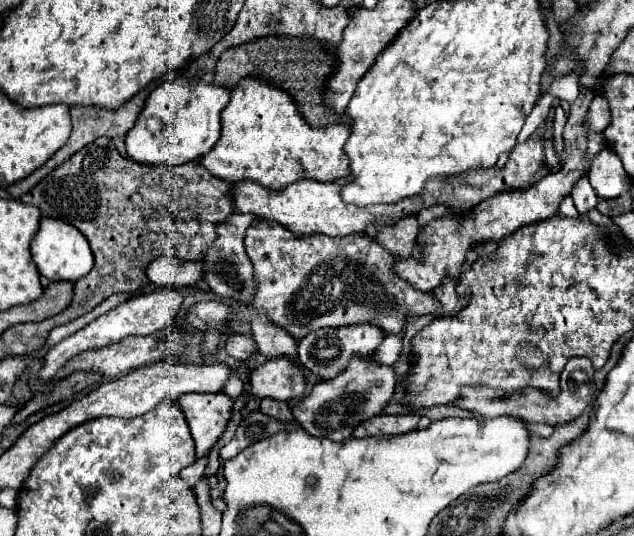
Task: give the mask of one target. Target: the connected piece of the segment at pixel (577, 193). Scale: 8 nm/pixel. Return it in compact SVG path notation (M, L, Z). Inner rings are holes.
M582 178L582 182L578 182L578 186L574 186L572 198L574 198L574 204L576 204L576 208L578 208L578 212L580 212L582 216L584 216L588 210L596 208L596 204L598 204L598 194L596 194L594 188L590 186L588 178Z

